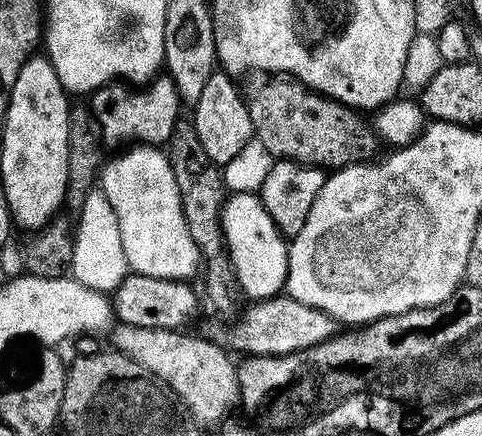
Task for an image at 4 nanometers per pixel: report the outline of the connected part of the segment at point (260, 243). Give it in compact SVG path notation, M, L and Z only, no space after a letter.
M235 192L227 195L222 202L222 236L226 240L226 254L234 267L234 279L238 281L241 295L250 296L251 301L269 300L286 287L288 270L288 240L274 225L268 210L264 210L261 195L253 192Z

